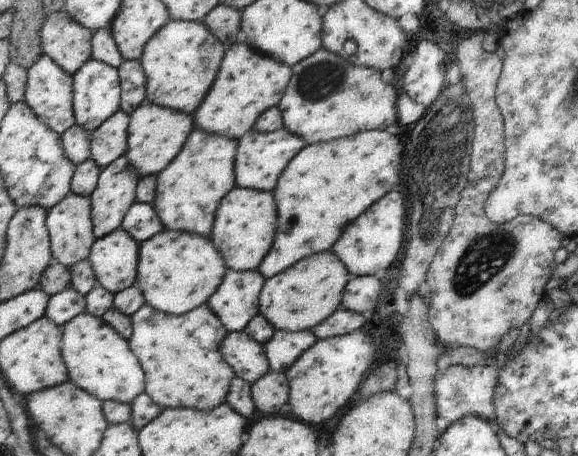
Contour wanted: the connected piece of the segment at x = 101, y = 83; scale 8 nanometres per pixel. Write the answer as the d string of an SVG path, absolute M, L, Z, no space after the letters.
M92 58L87 61L74 75L75 78L75 108L76 123L89 133L99 129L117 111L121 110L123 86L119 70L107 63Z

